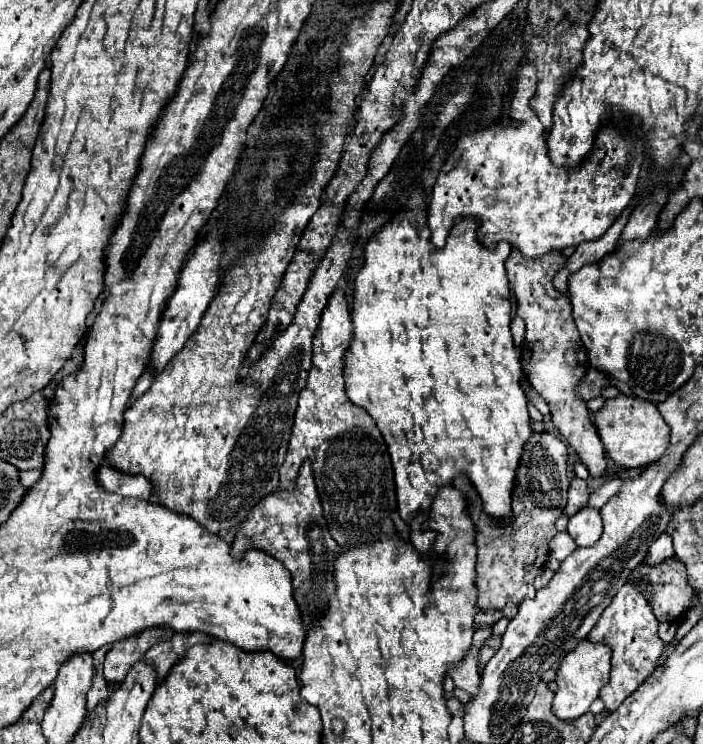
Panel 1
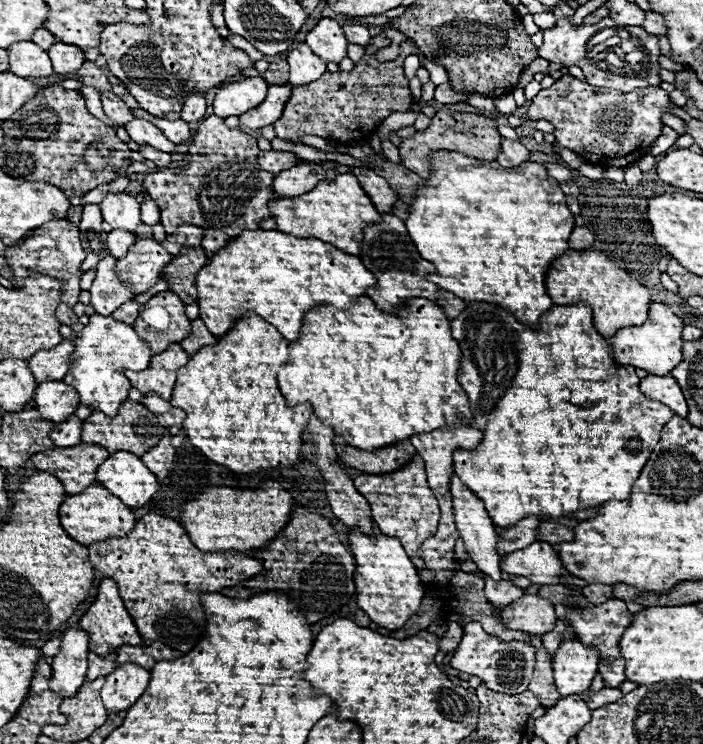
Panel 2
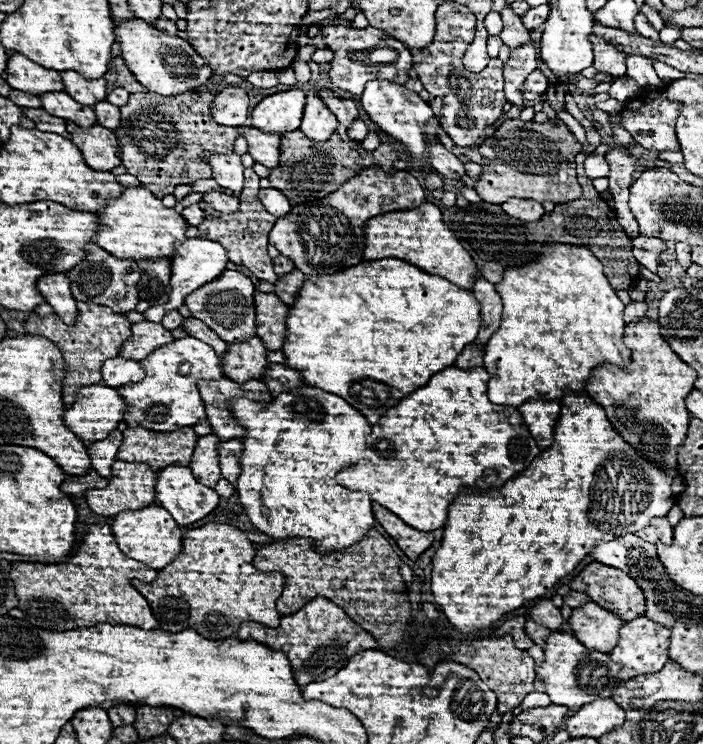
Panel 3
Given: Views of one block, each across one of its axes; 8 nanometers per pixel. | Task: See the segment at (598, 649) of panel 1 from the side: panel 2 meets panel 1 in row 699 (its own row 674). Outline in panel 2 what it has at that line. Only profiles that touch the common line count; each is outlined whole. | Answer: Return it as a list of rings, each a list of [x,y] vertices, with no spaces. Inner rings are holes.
[[[564,640],[554,656],[554,680],[560,696],[584,694],[594,674],[598,672],[600,654],[592,646],[582,646],[578,640]]]

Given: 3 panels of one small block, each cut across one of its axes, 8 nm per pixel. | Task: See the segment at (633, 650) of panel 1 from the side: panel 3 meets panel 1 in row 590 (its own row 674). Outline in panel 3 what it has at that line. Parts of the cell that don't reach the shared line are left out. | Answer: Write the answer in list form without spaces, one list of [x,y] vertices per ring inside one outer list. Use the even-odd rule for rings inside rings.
[[[640,616],[620,628],[620,640],[614,650],[610,650],[610,658],[622,666],[618,678],[620,682],[626,682],[628,678],[640,676],[640,674],[652,674],[664,668],[664,664],[670,660],[668,658],[668,646],[670,646],[670,630],[648,620],[646,616]]]

